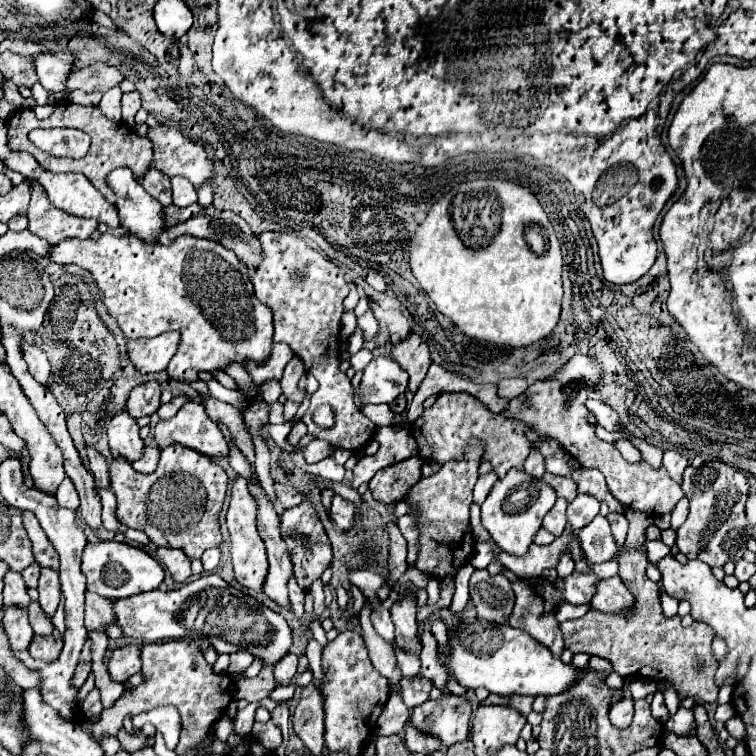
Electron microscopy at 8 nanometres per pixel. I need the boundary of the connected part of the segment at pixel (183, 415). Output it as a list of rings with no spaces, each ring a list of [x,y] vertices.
[[[186,402],[178,414],[170,420],[160,420],[154,428],[156,444],[166,448],[170,444],[182,444],[202,452],[210,458],[228,458],[230,448],[224,440],[218,424],[214,424],[200,402]]]

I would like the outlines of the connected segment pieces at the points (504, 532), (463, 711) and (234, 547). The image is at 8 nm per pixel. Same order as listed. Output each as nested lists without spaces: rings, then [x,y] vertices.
[[[508,470],[504,478],[498,478],[482,504],[482,526],[490,532],[492,540],[508,554],[524,556],[532,544],[534,534],[542,526],[542,518],[556,502],[556,492],[542,478],[534,478],[524,470]]]
[[[440,696],[436,700],[426,700],[416,706],[410,722],[440,722],[440,742],[444,746],[454,746],[468,738],[470,730],[470,702],[464,696]]]
[[[238,476],[232,484],[232,498],[230,498],[228,514],[226,514],[226,524],[228,524],[228,532],[230,532],[230,552],[232,552],[236,580],[246,588],[262,590],[264,574],[268,572],[266,548],[256,530],[256,506],[252,506],[252,498],[248,498],[248,486],[242,476]]]

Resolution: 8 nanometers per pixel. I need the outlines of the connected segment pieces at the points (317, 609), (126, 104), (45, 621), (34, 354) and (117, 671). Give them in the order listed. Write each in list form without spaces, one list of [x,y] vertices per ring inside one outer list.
[[[316,580],[316,582],[312,584],[310,594],[312,594],[312,598],[314,598],[314,616],[316,616],[316,618],[322,618],[326,606],[324,606],[324,588],[322,588],[322,582],[320,582],[320,580]]]
[[[130,92],[122,96],[122,122],[130,128],[136,126],[134,116],[140,110],[140,94],[138,92]]]
[[[36,600],[30,602],[28,606],[28,618],[30,618],[30,626],[34,630],[34,634],[52,634],[54,630],[54,624],[52,624],[52,618],[48,618],[42,610],[40,610],[40,604]]]
[[[22,342],[20,348],[22,348],[22,356],[24,356],[26,364],[28,364],[28,372],[30,372],[40,384],[46,386],[48,374],[50,374],[50,366],[48,366],[48,358],[46,358],[44,350],[40,350],[38,346],[32,346],[32,344],[28,344],[28,342]]]
[[[130,644],[124,648],[116,648],[112,650],[112,654],[108,656],[108,672],[110,678],[114,682],[124,682],[130,676],[138,674],[142,670],[142,660],[140,660],[140,646],[138,644]]]

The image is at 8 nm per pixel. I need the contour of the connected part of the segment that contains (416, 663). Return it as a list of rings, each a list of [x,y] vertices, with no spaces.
[[[392,642],[392,648],[394,648],[394,656],[396,656],[396,666],[402,672],[402,676],[414,678],[420,672],[420,658],[418,658],[418,654],[412,652],[412,650],[398,648],[396,642]]]

